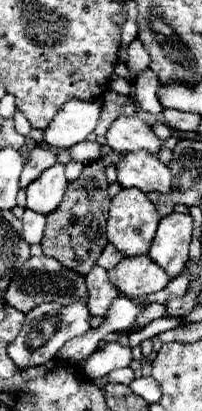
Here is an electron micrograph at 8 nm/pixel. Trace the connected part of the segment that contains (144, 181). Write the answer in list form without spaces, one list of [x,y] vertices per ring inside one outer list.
[[[145,150],[125,152],[121,162],[117,162],[117,182],[123,188],[139,188],[141,192],[169,192],[171,172],[161,164],[157,154]]]

